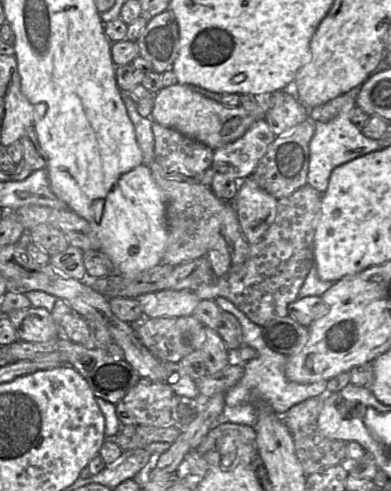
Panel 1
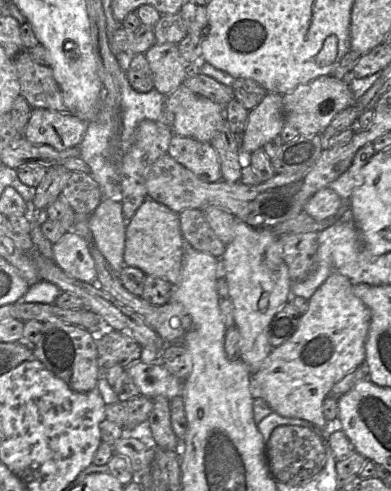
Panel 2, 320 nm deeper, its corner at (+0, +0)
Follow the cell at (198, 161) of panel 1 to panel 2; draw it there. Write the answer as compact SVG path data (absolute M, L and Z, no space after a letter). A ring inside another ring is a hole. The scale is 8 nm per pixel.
M174 134L167 154L204 181L222 179L217 151L209 142Z

